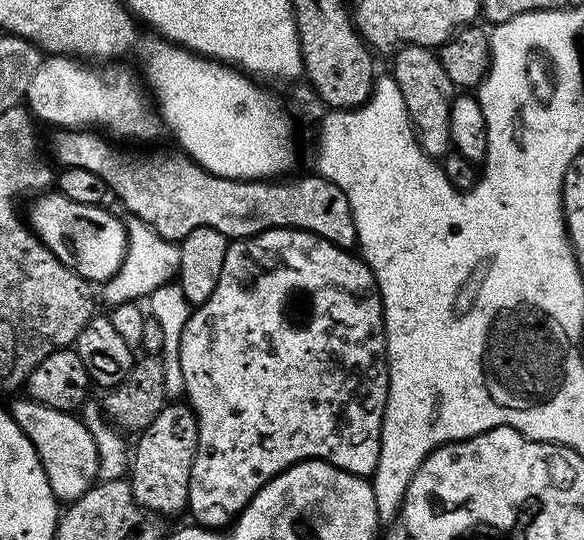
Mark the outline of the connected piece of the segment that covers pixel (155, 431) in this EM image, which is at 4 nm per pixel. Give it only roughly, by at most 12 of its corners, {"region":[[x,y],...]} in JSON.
{"region":[[165,404],[130,454],[132,495],[167,516],[188,504],[200,439]]}

